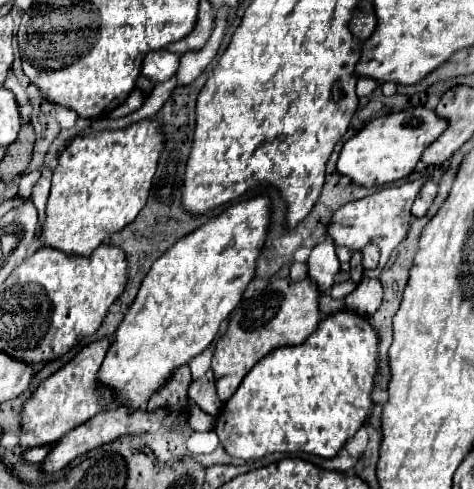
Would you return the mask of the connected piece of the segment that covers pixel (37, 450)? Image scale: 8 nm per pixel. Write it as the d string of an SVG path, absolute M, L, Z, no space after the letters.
M49 443L49 445L34 447L24 453L24 459L31 464L42 462L57 443Z

